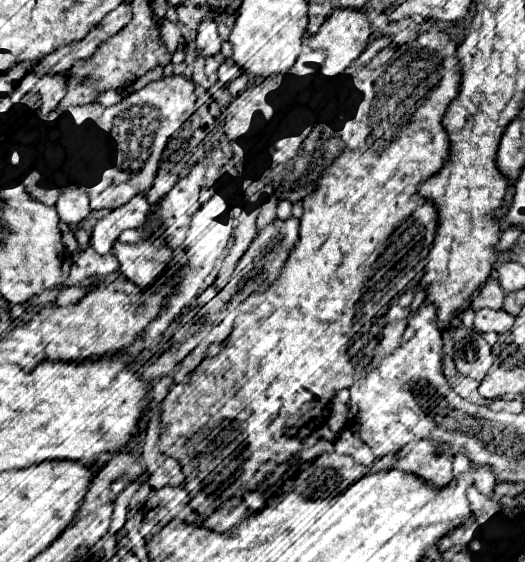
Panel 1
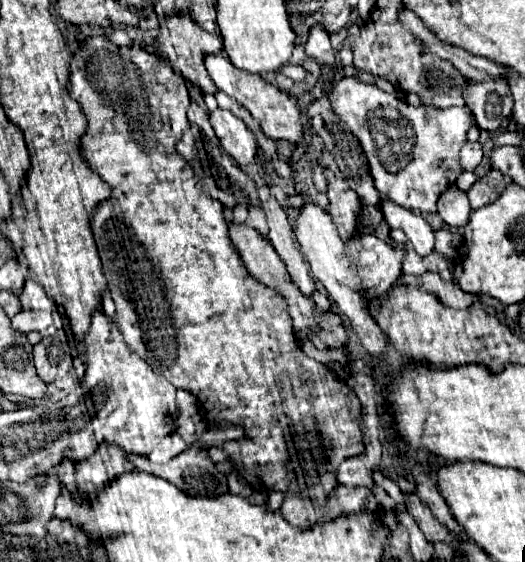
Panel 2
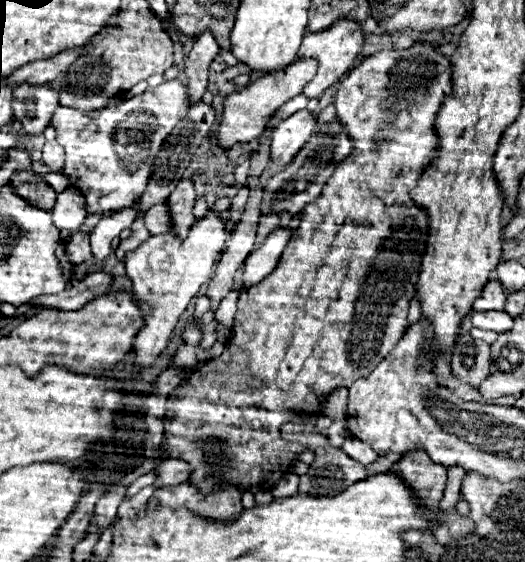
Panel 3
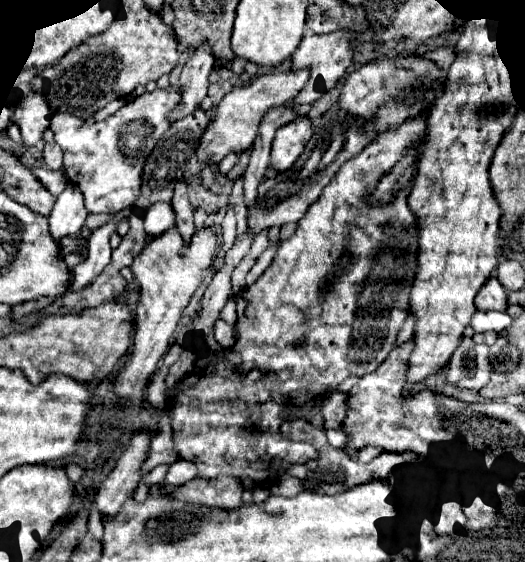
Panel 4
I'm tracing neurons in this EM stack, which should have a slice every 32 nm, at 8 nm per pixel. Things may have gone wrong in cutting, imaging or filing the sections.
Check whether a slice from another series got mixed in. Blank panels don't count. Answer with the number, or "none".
none

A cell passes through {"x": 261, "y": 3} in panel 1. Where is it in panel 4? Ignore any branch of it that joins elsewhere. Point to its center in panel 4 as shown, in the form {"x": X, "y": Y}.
{"x": 272, "y": 13}

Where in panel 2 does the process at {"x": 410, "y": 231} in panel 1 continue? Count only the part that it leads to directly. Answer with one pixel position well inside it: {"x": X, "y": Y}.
{"x": 184, "y": 305}

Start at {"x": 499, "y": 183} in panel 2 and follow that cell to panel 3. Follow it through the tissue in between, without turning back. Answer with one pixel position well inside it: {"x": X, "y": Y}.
{"x": 30, "y": 185}

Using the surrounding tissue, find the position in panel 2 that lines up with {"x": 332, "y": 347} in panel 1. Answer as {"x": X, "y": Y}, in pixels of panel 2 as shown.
{"x": 192, "y": 347}

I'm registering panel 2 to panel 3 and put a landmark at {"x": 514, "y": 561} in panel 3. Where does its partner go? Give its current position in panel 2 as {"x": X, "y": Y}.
{"x": 10, "y": 561}

